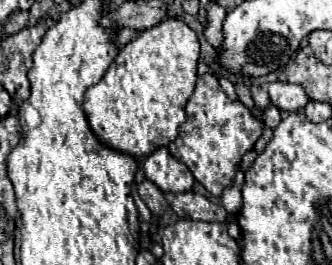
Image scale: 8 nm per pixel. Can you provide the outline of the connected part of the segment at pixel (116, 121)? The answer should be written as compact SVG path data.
M168 17L158 25L144 29L136 39L126 43L120 49L118 57L108 67L108 71L104 73L104 77L86 91L84 111L96 137L108 147L128 153L134 159L144 159L154 149L170 145L180 135L180 125L186 121L184 105L188 103L196 87L198 57L200 57L200 43L196 33L176 17Z

